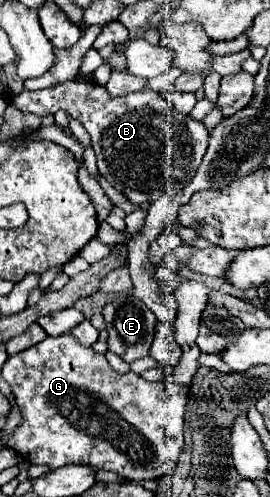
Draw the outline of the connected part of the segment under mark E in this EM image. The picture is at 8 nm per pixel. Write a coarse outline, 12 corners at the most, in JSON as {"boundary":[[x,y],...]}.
{"boundary":[[132,296],[106,304],[108,348],[148,356],[158,318]]}

